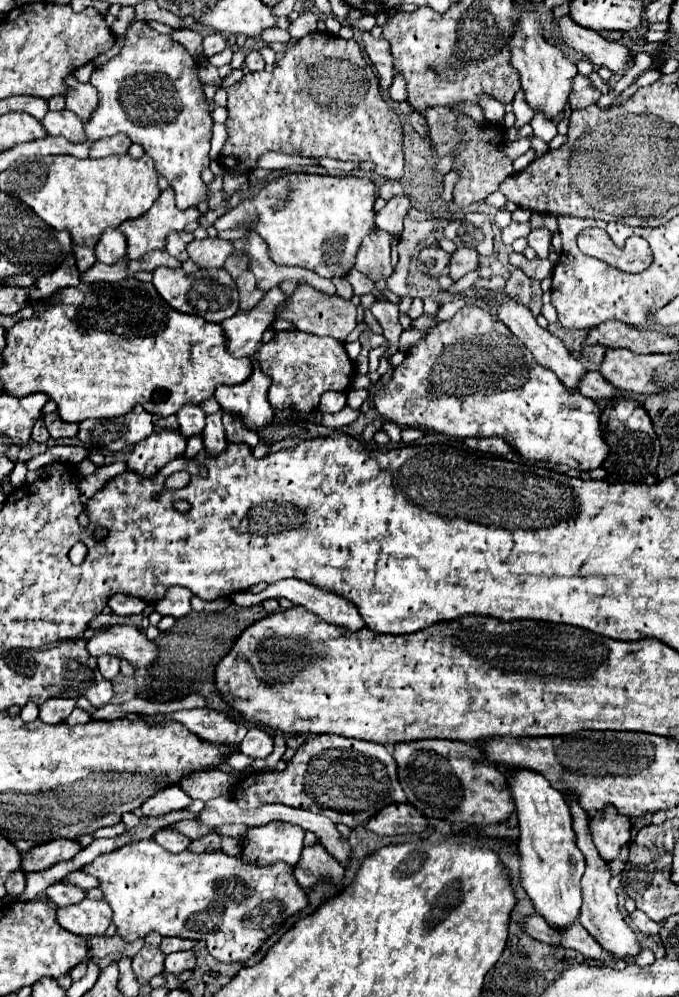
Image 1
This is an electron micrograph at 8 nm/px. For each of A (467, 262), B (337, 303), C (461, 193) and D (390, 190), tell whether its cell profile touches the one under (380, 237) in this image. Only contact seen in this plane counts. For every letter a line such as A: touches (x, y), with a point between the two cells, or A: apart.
A: apart
B: apart
C: apart
D: apart

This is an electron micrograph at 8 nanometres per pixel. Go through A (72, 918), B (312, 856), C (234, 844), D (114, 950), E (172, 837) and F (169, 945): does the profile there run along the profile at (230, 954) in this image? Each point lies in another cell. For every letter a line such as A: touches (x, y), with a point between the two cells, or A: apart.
A: touches (109, 907)
B: touches (297, 880)
C: touches (229, 854)
D: touches (128, 941)
E: touches (166, 849)
F: touches (180, 937)

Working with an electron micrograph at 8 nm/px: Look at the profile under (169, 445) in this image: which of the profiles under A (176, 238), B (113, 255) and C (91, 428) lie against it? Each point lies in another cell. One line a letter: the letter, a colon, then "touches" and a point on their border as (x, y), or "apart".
A: apart
B: apart
C: touches (142, 440)

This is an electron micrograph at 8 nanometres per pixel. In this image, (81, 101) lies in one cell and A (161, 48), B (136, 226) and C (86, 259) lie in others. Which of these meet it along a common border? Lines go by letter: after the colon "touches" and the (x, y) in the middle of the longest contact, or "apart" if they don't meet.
A: touches (96, 103)
B: apart
C: apart

